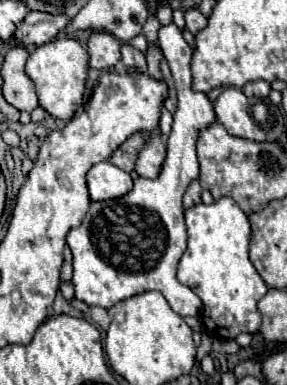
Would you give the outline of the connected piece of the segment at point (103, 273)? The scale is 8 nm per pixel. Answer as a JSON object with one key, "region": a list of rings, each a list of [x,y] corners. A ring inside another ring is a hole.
{"region":[[[170,22],[158,30],[158,44],[170,64],[178,90],[178,110],[168,136],[168,154],[158,178],[136,178],[134,188],[122,198],[92,202],[82,224],[72,228],[66,242],[74,256],[72,284],[76,298],[88,306],[110,308],[134,294],[158,290],[180,316],[198,316],[202,302],[184,284],[176,280],[176,266],[186,250],[186,224],[182,196],[192,180],[198,178],[196,138],[198,132],[216,122],[212,102],[206,94],[194,92],[190,58],[192,48],[182,38],[180,28]]]}

